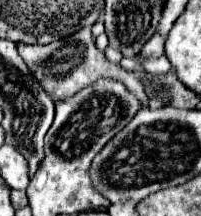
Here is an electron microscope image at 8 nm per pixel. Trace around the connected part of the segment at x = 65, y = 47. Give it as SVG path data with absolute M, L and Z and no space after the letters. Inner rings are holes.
M79 30L71 38L57 40L57 42L45 44L45 46L39 46L39 44L17 44L17 52L27 62L27 66L31 66L33 76L39 82L43 82L43 90L51 96L53 102L69 100L71 96L81 92L85 86L95 84L99 78L115 78L115 80L123 82L127 86L127 90L139 98L143 108L149 106L149 98L147 98L147 94L143 90L143 84L133 76L133 72L125 72L119 64L111 66L111 62L107 62L103 58L103 52L99 52L95 48L91 30Z

